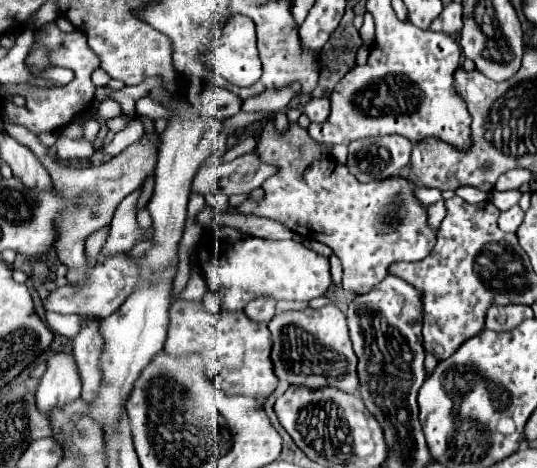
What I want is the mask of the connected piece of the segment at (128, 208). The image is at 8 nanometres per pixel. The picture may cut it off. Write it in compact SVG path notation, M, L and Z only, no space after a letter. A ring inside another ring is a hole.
M136 189L134 193L130 193L128 197L122 199L122 203L118 205L114 219L110 223L110 235L104 243L104 249L98 257L98 261L102 261L102 257L106 257L106 253L118 253L118 251L130 251L140 239L150 239L154 233L154 227L150 229L142 229L136 221L136 201L138 201L140 189Z

